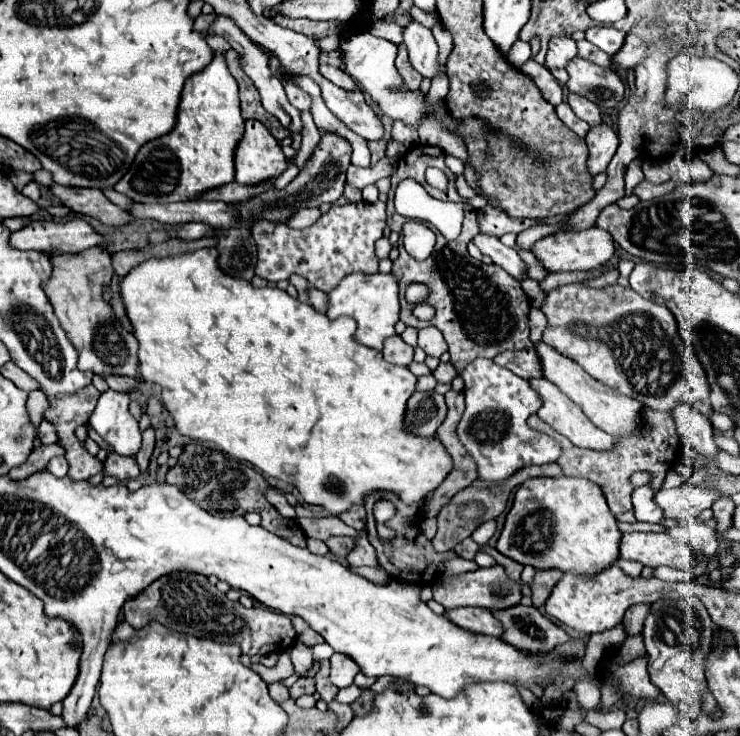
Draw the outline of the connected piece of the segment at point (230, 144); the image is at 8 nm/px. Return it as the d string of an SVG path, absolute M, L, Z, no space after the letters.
M215 53L211 63L205 69L193 73L185 81L179 109L177 109L175 127L167 135L157 137L139 149L133 165L123 175L123 179L115 185L115 191L125 193L127 197L131 197L137 203L173 203L173 201L193 199L195 195L199 195L207 189L233 181L235 179L233 151L235 151L235 145L239 143L239 137L243 137L243 123L245 123L245 119L241 117L241 109L239 109L237 81L229 73L223 53Z

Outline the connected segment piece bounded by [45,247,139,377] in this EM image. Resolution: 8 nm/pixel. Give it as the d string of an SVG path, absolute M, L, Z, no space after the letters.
M99 247L85 249L81 253L51 253L53 275L45 285L45 293L53 305L53 311L67 333L67 339L77 349L81 371L91 371L101 377L107 375L137 375L137 341L119 325L113 317L111 305L103 301L103 285L111 281L111 257Z

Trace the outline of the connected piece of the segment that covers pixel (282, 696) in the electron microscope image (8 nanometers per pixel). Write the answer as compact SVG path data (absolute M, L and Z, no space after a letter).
M273 683L273 685L269 685L269 693L271 693L271 697L273 697L277 703L283 703L285 699L289 699L289 691L287 691L287 687L285 687L283 683Z

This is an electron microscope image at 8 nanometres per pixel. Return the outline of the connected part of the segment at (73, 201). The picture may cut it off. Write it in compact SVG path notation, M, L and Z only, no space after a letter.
M53 183L49 191L61 199L63 205L73 209L75 213L87 213L91 217L101 219L105 225L121 227L131 221L131 215L117 205L113 205L103 191L99 189L85 189L85 187L63 187Z

